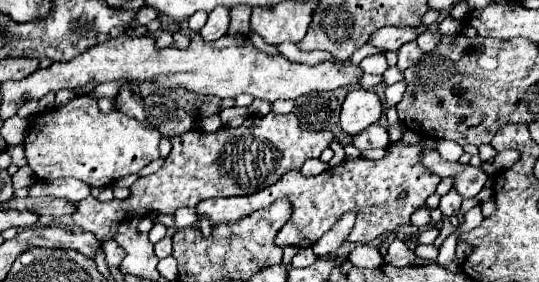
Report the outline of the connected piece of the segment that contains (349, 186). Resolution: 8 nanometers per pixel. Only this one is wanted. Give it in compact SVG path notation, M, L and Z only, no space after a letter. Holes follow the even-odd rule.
M423 139L419 145L403 145L401 141L391 143L387 147L387 155L379 161L369 159L347 159L337 167L329 167L321 175L315 177L303 177L299 171L287 173L281 177L277 185L271 185L269 189L263 189L261 193L253 193L253 197L227 197L227 199L205 199L201 201L197 209L197 221L203 217L209 219L213 227L221 223L235 223L243 217L249 217L257 209L265 209L271 203L275 203L281 197L287 197L293 205L293 213L289 221L277 231L275 245L279 247L311 247L321 235L325 235L347 211L357 213L357 221L353 231L349 233L347 241L353 243L373 243L385 233L395 231L397 227L409 223L411 213L425 203L425 199L435 193L437 183L441 177L435 173L429 173L419 163L419 153L423 147L435 147L433 139ZM405 191L405 199L397 199L399 193Z

